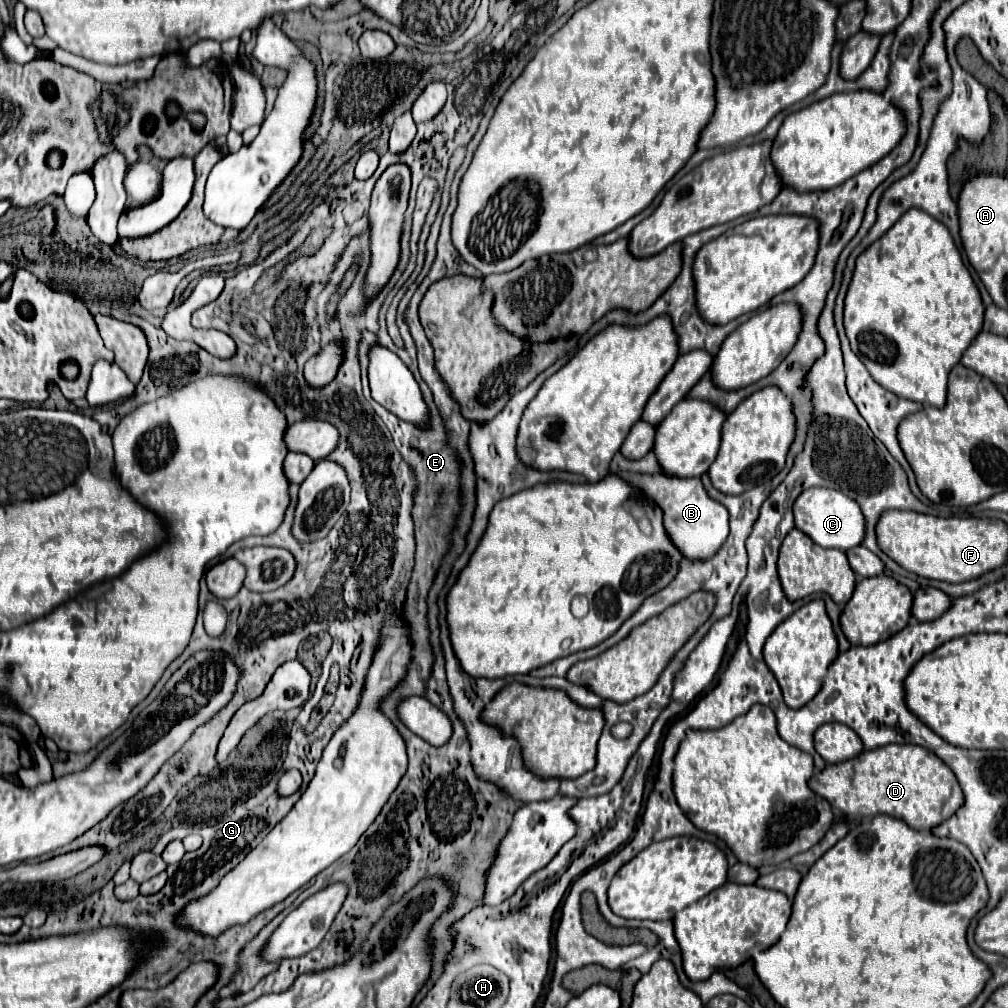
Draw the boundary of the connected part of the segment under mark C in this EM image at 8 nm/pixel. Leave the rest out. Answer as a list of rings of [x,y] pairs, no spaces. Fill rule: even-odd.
[[[809,488],[801,492],[801,496],[795,500],[793,512],[795,512],[795,526],[803,530],[821,548],[837,548],[847,552],[855,546],[861,546],[865,540],[865,516],[861,506],[839,490]]]

